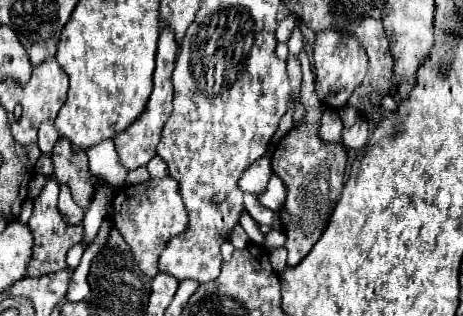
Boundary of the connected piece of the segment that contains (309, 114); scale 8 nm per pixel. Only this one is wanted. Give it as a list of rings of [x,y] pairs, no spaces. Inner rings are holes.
[[[306,50],[300,52],[300,64],[302,64],[302,86],[300,86],[300,104],[304,106],[304,118],[302,124],[294,126],[276,146],[272,154],[272,168],[274,174],[280,176],[288,188],[288,198],[280,210],[282,218],[282,230],[286,232],[288,240],[284,248],[288,250],[288,266],[296,266],[320,240],[330,214],[340,198],[342,186],[344,186],[344,170],[346,170],[346,152],[344,146],[332,146],[324,142],[318,134],[320,120],[326,110],[326,106],[320,106],[320,98],[316,96],[316,84],[314,84],[314,72],[310,58]],[[322,108],[322,112],[320,112]]]

